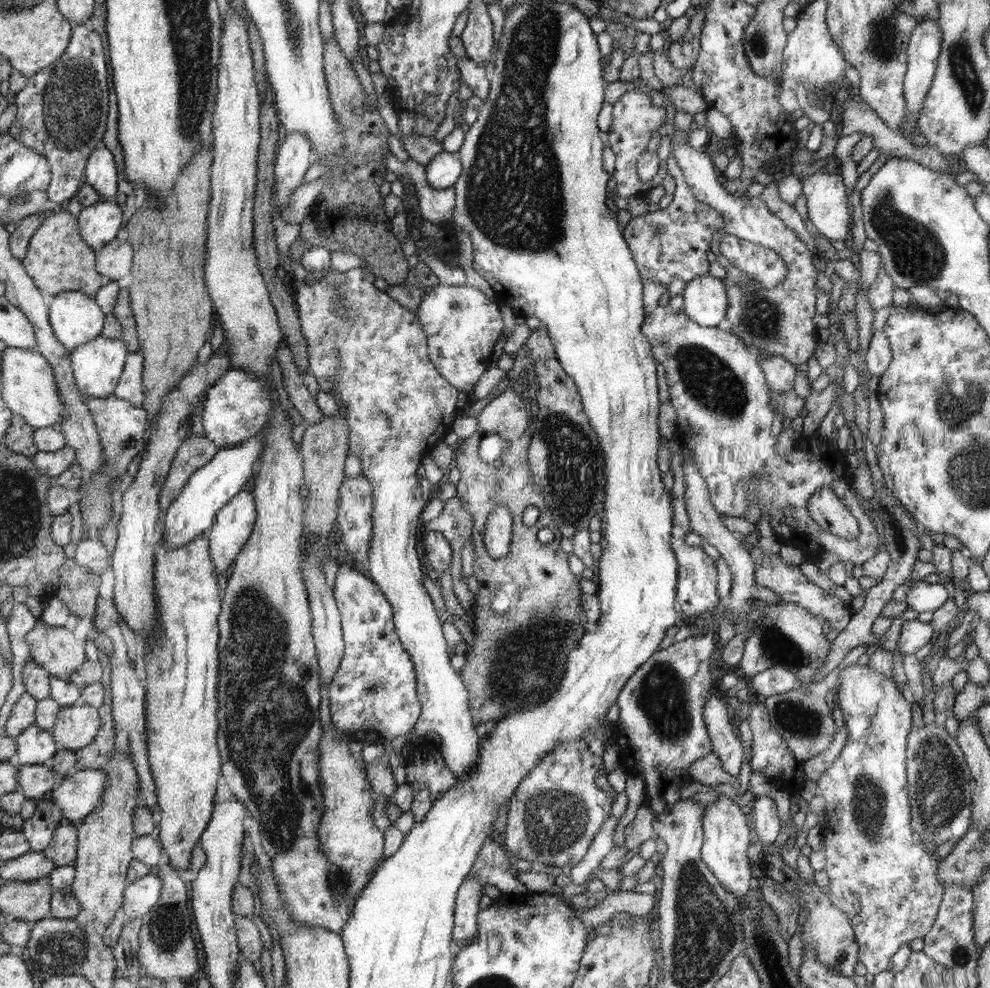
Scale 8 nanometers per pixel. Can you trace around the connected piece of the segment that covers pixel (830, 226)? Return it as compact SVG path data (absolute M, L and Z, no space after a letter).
M822 168L803 177L801 183L807 199L808 218L818 232L828 240L846 243L852 216L848 210L848 196L841 173Z

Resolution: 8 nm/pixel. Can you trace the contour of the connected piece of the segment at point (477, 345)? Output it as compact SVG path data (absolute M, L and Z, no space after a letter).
M438 283L418 305L416 315L428 334L429 359L446 381L463 391L478 383L490 364L490 354L503 334L501 305L470 284L450 286Z

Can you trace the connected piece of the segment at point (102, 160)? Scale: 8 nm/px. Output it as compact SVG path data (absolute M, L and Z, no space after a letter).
M105 146L97 148L89 156L86 165L86 184L89 184L102 198L114 198L118 188L118 168L112 152Z

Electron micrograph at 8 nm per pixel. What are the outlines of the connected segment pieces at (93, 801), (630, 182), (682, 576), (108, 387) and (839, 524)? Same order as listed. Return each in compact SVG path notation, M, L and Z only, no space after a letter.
M83 767L60 779L52 790L52 802L62 811L66 819L75 825L83 820L98 806L108 790L109 778L103 770Z
M630 89L625 92L613 104L613 117L609 130L607 131L608 142L612 152L616 157L614 180L616 180L616 192L622 198L628 198L630 195L641 195L642 190L647 190L647 194L655 186L660 184L660 180L651 180L650 184L640 180L636 163L643 152L651 149L654 145L654 133L666 120L666 111L664 107L652 106L651 96L642 89Z
M682 545L674 549L680 561L677 599L684 617L698 616L706 610L718 609L716 560L700 547Z
M98 336L89 343L71 350L71 368L75 384L82 394L94 398L103 398L110 396L115 391L119 379L124 374L126 359L129 356L130 348L124 340L120 338Z
M827 486L812 495L808 508L810 520L836 536L853 539L861 533L861 525L853 513L837 493Z

